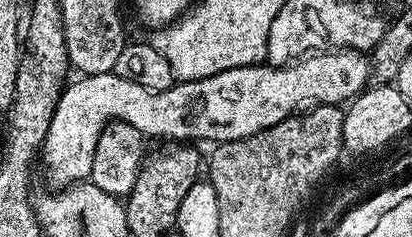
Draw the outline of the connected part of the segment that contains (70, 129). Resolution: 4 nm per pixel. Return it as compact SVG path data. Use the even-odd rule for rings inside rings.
M334 48L306 55L291 65L248 65L219 71L207 79L177 81L169 89L151 91L123 79L118 73L84 75L70 80L61 90L51 127L45 136L45 177L53 187L68 187L91 175L95 143L114 119L140 126L149 137L169 137L173 143L220 143L255 135L285 117L294 116L304 101L310 106L348 103L370 84L369 58L360 49Z

